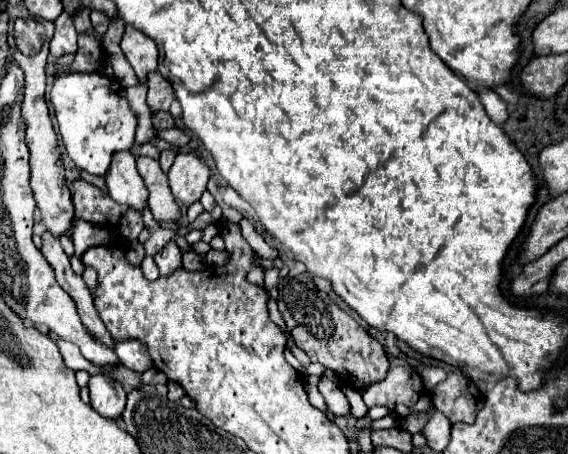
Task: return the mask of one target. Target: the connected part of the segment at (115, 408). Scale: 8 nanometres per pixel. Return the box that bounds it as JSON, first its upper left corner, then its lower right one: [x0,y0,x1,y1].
[89,374,125,418]

